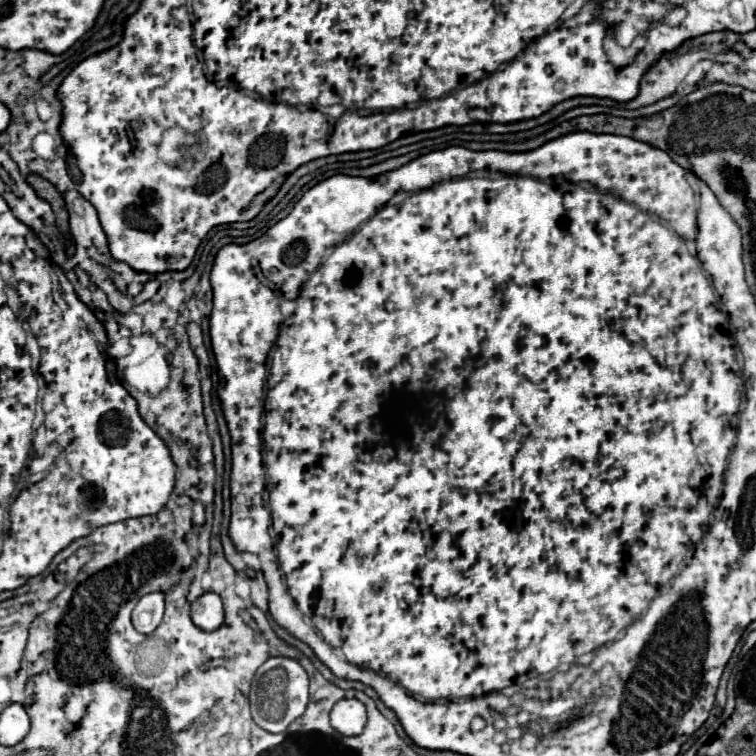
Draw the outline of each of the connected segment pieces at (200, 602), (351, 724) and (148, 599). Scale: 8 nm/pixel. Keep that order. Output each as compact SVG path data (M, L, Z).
M204 593L192 603L192 621L204 631L214 631L224 623L222 599L216 593Z
M340 699L332 711L330 711L330 723L332 727L350 737L360 735L366 725L366 707L358 699Z
M154 591L154 593L144 595L136 603L136 607L132 611L132 623L134 623L136 631L150 635L162 623L162 615L164 615L164 595Z

